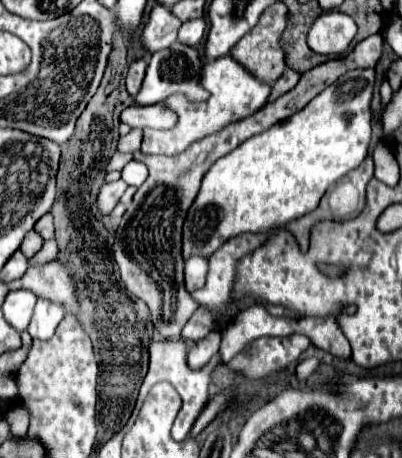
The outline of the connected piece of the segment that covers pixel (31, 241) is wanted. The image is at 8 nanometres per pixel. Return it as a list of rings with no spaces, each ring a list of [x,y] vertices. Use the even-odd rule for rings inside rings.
[[[29,230],[29,234],[25,236],[25,240],[23,240],[23,244],[21,244],[21,250],[23,250],[23,254],[25,254],[27,258],[33,258],[33,256],[41,250],[43,242],[45,242],[45,240],[43,240],[35,230]]]

